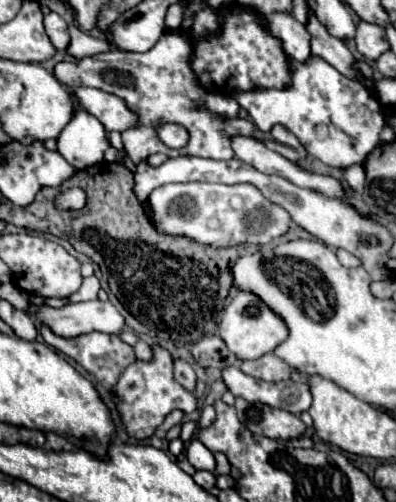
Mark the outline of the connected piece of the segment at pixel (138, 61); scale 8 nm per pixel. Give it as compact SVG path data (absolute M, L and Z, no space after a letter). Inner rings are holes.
M167 33L145 53L129 53L111 49L81 61L61 61L53 67L53 75L65 87L95 87L117 95L125 101L129 111L137 113L137 127L123 131L123 147L133 163L145 161L153 153L165 153L167 157L195 155L209 159L233 159L231 135L253 135L255 125L247 119L225 119L205 109L207 91L197 83L197 75L191 69L191 45L185 37ZM157 123L181 123L189 131L189 143L183 149L169 149L155 137Z

